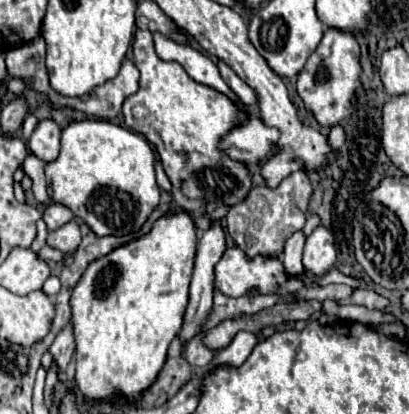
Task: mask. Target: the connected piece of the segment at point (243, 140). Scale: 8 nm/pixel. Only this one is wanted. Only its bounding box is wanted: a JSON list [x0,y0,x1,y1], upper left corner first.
[220,114,278,166]

